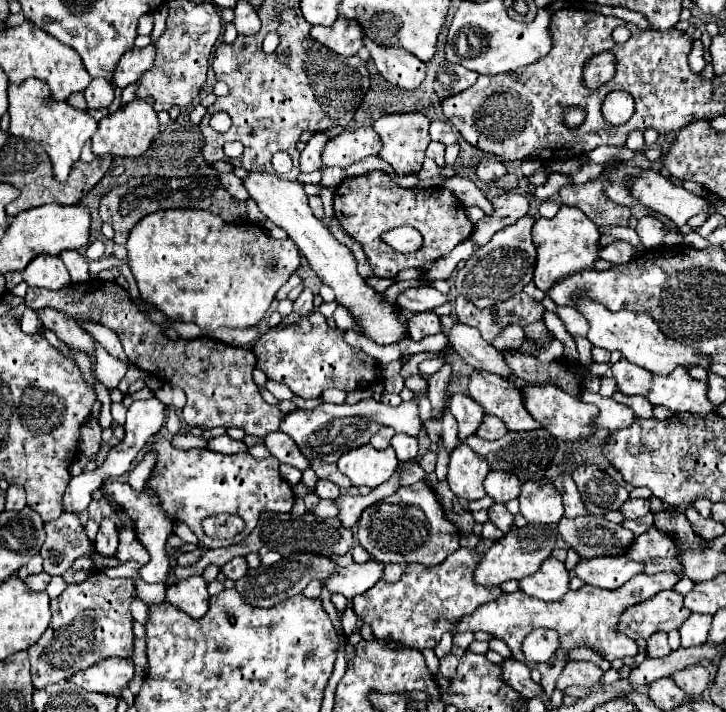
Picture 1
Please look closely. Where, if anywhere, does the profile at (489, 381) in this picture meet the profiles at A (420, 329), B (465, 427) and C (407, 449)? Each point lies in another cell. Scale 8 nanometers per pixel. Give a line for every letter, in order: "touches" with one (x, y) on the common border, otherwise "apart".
A: apart
B: touches (477, 403)
C: apart

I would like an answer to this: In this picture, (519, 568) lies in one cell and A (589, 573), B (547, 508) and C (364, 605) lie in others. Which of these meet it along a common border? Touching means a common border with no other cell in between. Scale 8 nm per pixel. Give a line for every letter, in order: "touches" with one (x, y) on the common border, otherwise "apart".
A: apart
B: touches (541, 524)
C: touches (477, 581)

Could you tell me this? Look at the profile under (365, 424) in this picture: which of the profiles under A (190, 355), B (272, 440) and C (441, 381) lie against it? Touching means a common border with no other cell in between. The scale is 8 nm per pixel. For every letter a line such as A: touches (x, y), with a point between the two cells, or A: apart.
A: touches (280, 423)
B: touches (296, 444)
C: touches (426, 382)

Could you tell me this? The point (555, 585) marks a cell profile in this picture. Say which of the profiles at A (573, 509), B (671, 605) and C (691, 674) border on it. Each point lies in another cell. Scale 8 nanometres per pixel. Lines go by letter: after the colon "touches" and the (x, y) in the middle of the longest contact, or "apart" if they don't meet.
A: apart
B: apart
C: apart

